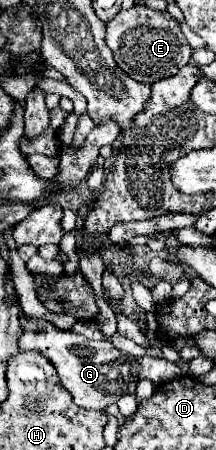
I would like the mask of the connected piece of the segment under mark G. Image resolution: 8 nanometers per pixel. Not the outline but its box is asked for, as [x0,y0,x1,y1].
[19,316,179,410]

